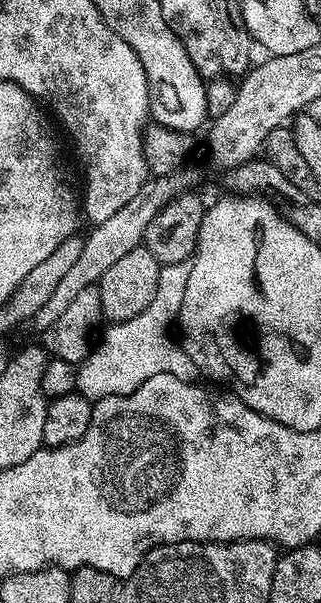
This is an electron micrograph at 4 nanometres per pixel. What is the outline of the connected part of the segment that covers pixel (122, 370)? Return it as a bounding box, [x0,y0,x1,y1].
[76,262,200,400]

